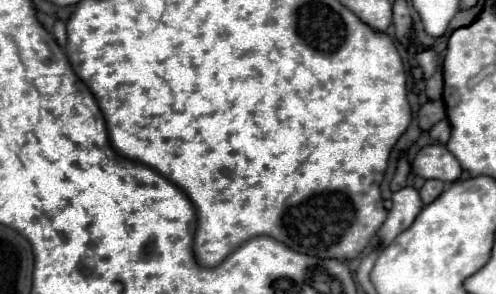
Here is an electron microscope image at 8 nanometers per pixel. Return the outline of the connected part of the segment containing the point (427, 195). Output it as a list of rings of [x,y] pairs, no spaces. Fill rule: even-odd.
[[[428,179],[428,181],[422,185],[422,189],[420,189],[420,197],[422,197],[424,205],[428,205],[428,203],[432,203],[442,191],[444,191],[444,183],[442,183],[442,181],[438,181],[438,179]]]

